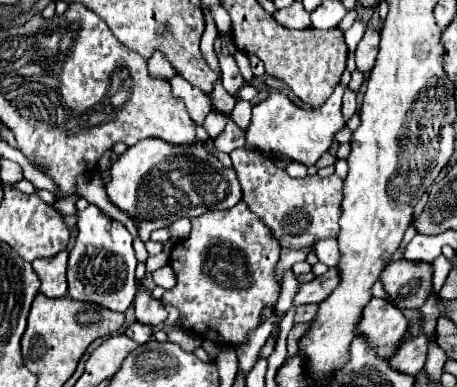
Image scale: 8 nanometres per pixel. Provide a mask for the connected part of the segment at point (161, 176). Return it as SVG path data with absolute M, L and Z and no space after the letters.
M143 139L129 147L111 165L105 189L109 201L135 221L141 241L149 241L151 231L169 227L181 217L193 219L205 211L231 209L241 201L241 187L235 171L225 169L205 151L203 143L181 149L161 139Z

